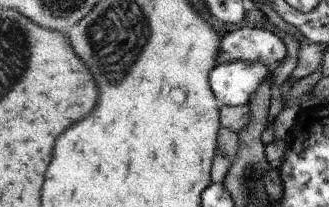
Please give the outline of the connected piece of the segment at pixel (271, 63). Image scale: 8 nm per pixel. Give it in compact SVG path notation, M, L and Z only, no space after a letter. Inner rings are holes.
M248 26L228 32L222 38L218 56L216 56L216 65L230 64L234 60L242 60L242 62L262 62L266 68L270 68L272 72L279 67L281 61L285 59L287 49L282 38L278 37L274 32L265 28L250 28Z

